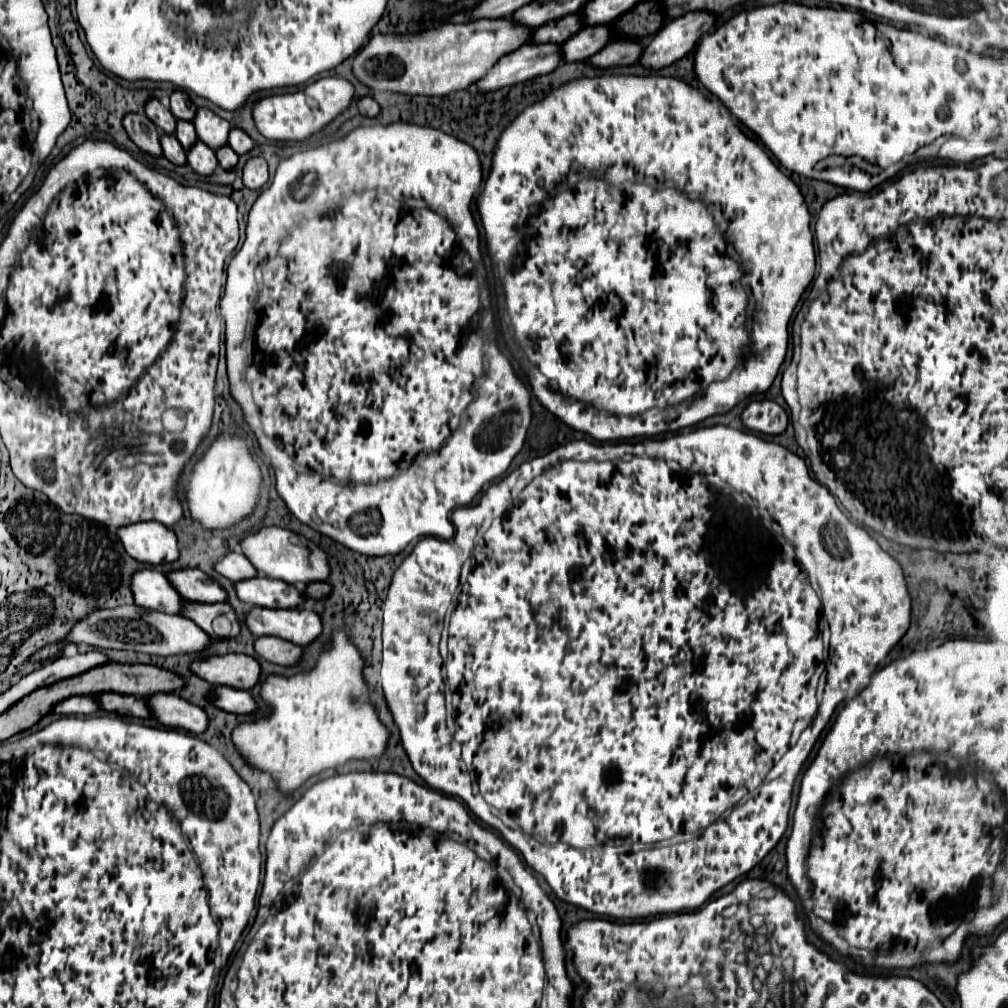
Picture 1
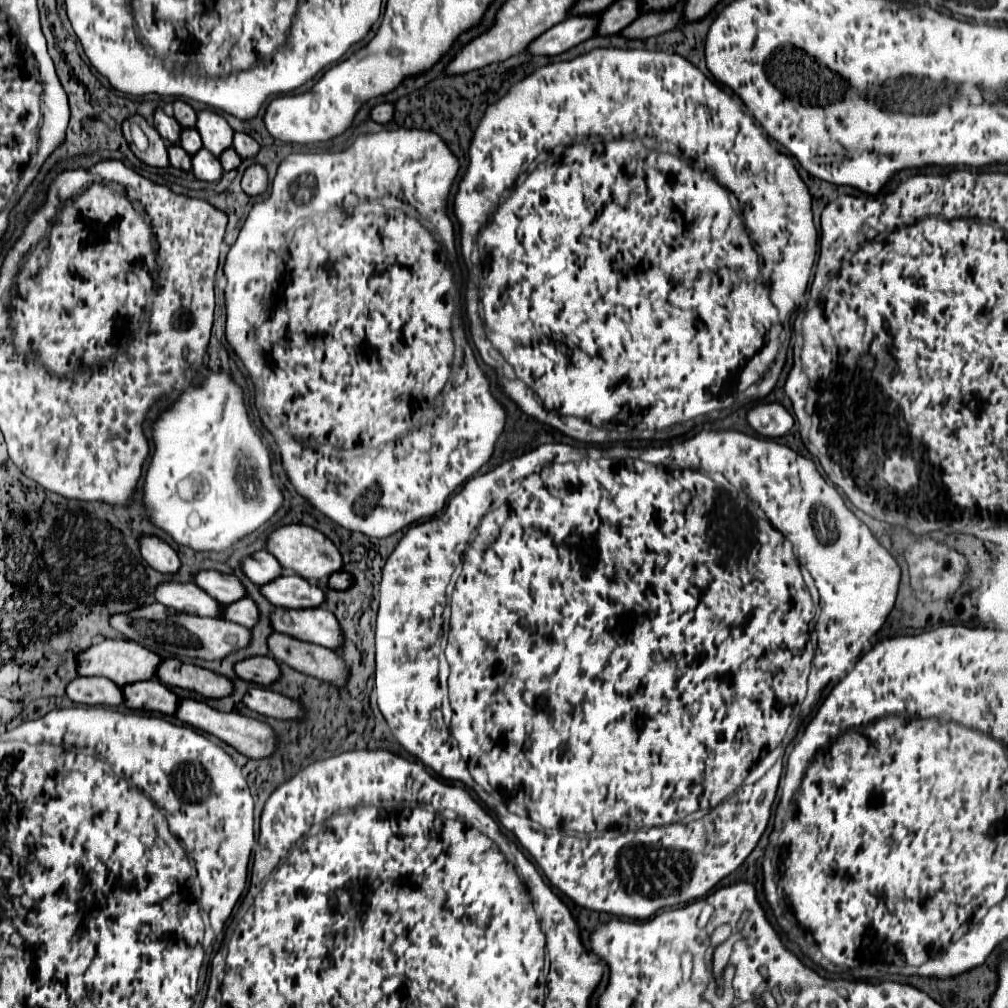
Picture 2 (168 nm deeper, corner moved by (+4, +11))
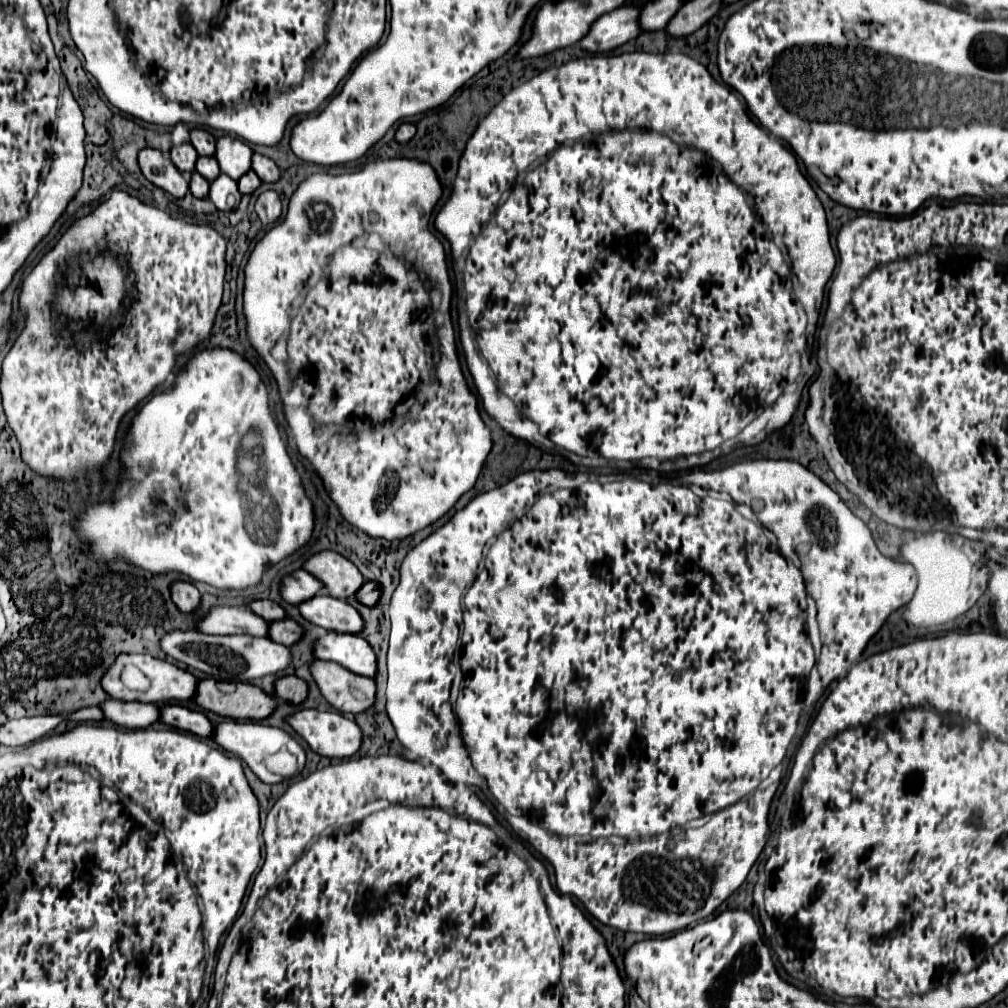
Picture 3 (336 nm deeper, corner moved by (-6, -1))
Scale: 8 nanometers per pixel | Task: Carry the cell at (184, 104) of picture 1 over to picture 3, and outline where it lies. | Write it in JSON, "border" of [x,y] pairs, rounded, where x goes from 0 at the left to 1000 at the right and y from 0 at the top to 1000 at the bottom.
{"border":[[[192,127],[188,131],[188,141],[198,155],[212,155],[212,151],[214,151],[214,137],[204,129],[194,129]]]}

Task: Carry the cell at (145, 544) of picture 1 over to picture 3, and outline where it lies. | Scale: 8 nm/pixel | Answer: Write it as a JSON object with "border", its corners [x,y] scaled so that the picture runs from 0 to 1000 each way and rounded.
{"border":[[[173,577],[171,579],[171,595],[183,609],[190,609],[198,601],[198,587],[190,577]]]}

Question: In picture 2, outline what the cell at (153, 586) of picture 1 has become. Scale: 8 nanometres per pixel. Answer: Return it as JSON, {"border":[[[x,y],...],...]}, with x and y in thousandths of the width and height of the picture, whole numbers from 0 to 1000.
{"border":[[[161,577],[157,579],[153,593],[155,597],[183,609],[210,613],[218,609],[218,599],[208,589],[198,585],[192,577]]]}

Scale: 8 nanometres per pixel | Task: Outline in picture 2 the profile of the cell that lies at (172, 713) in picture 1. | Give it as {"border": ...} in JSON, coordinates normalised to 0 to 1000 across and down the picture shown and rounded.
{"border":[[[179,692],[177,694],[177,702],[175,702],[175,712],[190,722],[202,724],[222,736],[226,736],[228,740],[232,740],[234,744],[238,744],[240,748],[248,750],[248,752],[264,752],[274,744],[274,730],[268,724],[266,718],[238,710],[234,706],[216,706],[212,702],[208,702],[204,696],[196,696],[192,692]]]}

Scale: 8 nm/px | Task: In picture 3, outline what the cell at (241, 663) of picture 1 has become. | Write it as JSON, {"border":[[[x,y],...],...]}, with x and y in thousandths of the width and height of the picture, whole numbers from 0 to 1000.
{"border":[[[280,671],[274,677],[274,692],[286,698],[300,698],[306,690],[306,679],[302,675],[298,675],[296,671]]]}

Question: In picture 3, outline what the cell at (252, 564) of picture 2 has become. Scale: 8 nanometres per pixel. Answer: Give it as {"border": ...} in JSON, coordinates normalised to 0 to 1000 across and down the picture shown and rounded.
{"border":[[[294,565],[280,577],[280,593],[288,599],[300,599],[319,587],[321,579],[306,569],[304,565]]]}

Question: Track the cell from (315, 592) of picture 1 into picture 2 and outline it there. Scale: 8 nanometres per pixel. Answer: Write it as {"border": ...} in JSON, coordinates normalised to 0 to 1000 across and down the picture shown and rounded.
{"border":[[[337,565],[325,573],[325,583],[331,583],[331,585],[343,585],[347,579],[349,579],[349,573],[341,565]]]}

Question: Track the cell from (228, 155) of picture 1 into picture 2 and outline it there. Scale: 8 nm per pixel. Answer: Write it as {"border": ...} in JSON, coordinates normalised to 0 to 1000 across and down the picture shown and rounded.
{"border":[[[224,147],[224,149],[220,151],[220,155],[218,155],[218,163],[220,163],[220,167],[222,167],[224,171],[236,167],[236,165],[238,165],[238,159],[240,159],[240,157],[234,153],[232,147]]]}

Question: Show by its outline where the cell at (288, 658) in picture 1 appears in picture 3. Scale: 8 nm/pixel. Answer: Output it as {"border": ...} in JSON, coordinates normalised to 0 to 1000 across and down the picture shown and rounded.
{"border":[[[312,655],[310,671],[327,700],[339,708],[357,708],[373,694],[373,677],[363,671],[353,671],[333,657]]]}

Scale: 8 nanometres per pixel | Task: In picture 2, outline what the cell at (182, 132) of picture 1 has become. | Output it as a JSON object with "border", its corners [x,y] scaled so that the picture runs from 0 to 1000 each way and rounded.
{"border":[[[181,127],[181,133],[179,133],[179,145],[190,155],[192,151],[196,151],[196,147],[200,147],[200,139],[198,139],[198,133],[194,127],[190,129],[183,129]]]}

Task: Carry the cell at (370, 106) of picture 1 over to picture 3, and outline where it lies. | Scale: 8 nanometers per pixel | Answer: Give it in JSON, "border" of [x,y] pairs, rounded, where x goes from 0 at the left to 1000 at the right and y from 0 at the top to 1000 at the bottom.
{"border":[[[401,121],[401,123],[397,123],[397,127],[393,129],[393,139],[395,139],[395,141],[405,141],[411,133],[413,133],[413,125]]]}

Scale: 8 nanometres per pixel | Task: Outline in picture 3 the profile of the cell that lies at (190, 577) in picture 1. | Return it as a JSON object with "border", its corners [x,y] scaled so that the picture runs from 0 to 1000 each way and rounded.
{"border":[[[254,595],[254,597],[248,599],[248,603],[256,611],[260,611],[262,615],[266,615],[266,617],[274,617],[274,615],[282,615],[284,613],[282,603],[278,599],[274,599],[274,597],[270,597],[270,595]]]}

